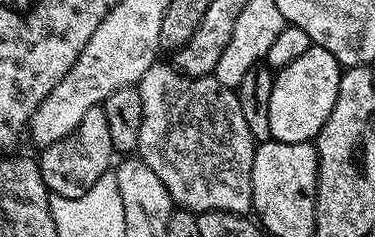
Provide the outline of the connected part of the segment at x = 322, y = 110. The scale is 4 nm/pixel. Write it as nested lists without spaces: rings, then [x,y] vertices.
[[[314,44],[299,59],[294,59],[294,63],[275,70],[272,78],[274,91],[270,91],[270,135],[272,140],[282,143],[315,142],[326,119],[330,119],[330,111],[334,111],[334,99],[338,99],[341,72],[342,67],[338,63],[338,59],[334,59],[334,55],[330,55],[330,51]]]

